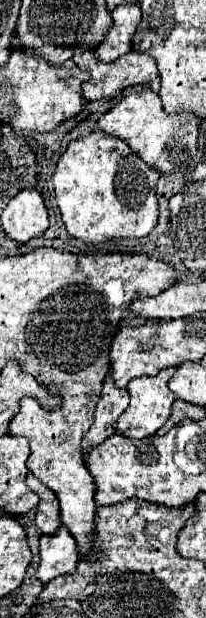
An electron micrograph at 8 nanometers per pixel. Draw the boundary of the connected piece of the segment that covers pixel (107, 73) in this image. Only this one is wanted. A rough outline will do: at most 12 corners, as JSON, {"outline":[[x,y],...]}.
{"outline":[[95,50],[73,56],[91,74],[87,100],[113,98],[151,82],[159,72],[149,54],[129,52],[101,62]]}

